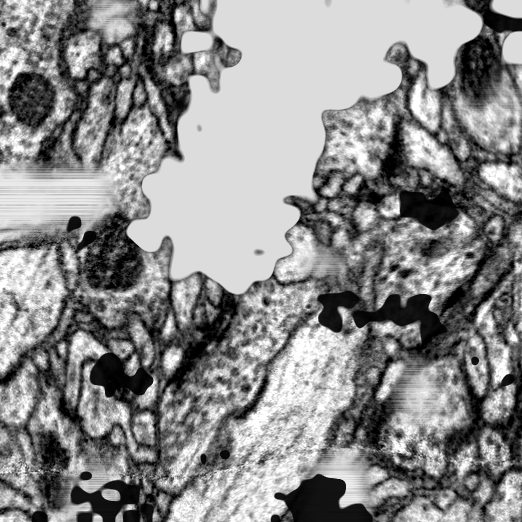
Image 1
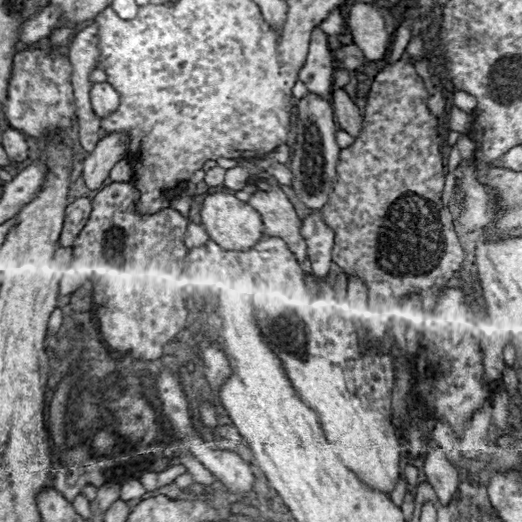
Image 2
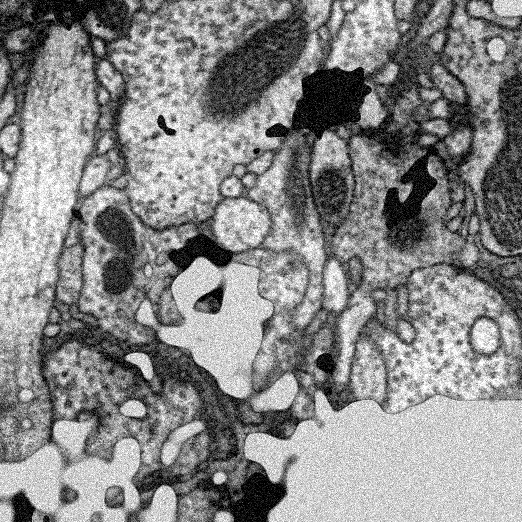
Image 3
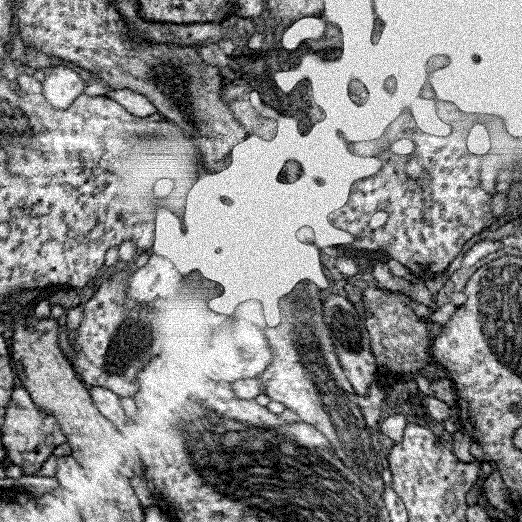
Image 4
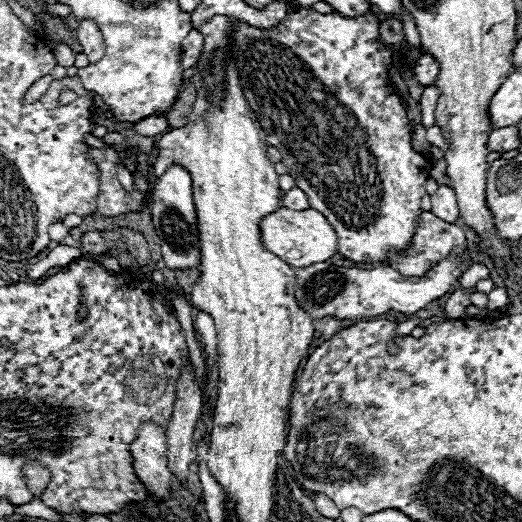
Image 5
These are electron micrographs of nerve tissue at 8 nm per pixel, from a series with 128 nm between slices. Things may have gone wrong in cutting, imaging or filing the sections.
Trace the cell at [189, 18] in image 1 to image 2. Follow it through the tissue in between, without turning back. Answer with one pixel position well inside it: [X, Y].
[334, 25]

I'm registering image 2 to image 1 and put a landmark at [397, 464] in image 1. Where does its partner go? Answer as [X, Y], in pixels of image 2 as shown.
[172, 460]

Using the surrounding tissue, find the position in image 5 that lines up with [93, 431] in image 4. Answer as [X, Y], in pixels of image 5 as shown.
[465, 171]

